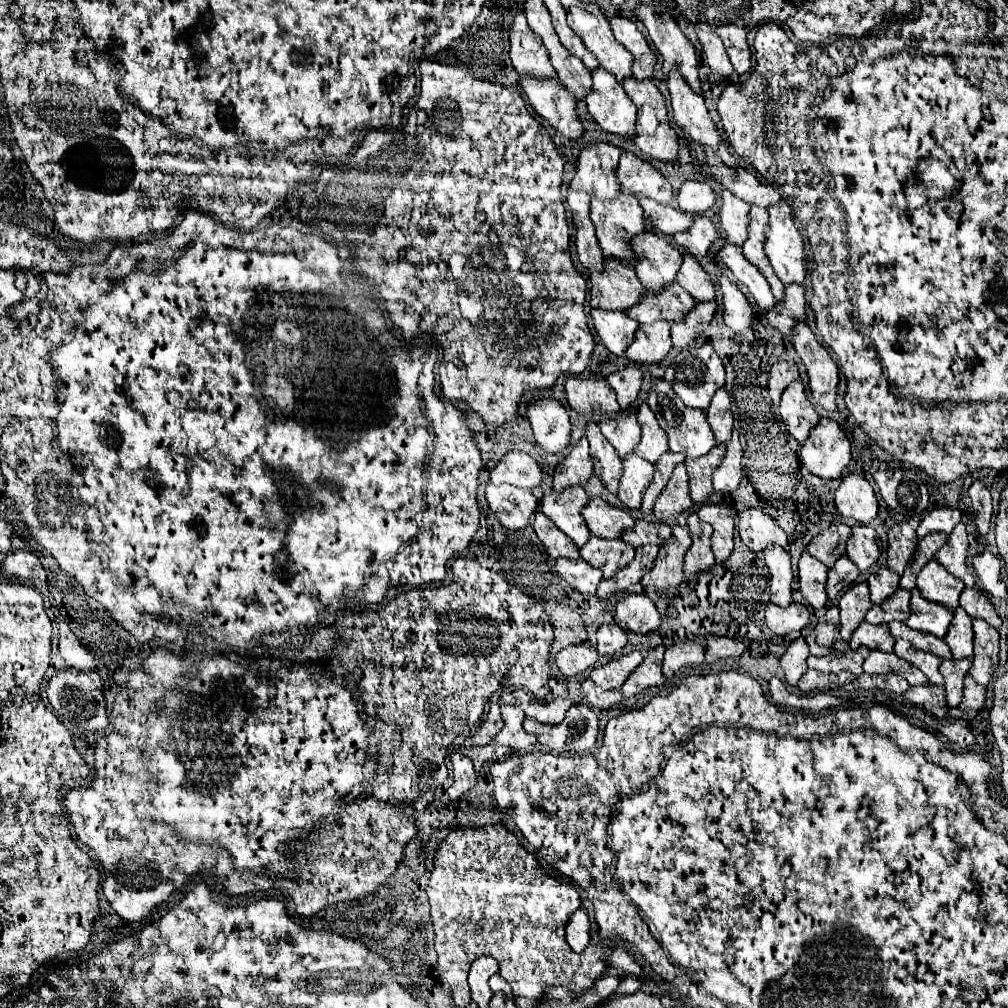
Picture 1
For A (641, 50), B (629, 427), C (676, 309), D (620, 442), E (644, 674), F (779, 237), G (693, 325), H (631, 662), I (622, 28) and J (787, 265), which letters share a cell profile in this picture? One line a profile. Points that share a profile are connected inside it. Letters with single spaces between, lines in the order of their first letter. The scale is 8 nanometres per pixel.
A I
B D
C
E
F J
G
H

